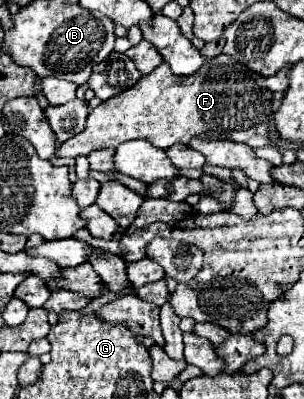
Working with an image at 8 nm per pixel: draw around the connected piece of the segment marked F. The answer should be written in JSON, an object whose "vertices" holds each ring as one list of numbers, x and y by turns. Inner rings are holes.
{"vertices":[[220,54,216,58,206,60,206,64,192,76,180,78,168,70,168,64,162,62,152,74,146,74,132,90,126,90,124,94,118,94,116,98,110,98,108,102,102,102,96,106,90,116,86,128,76,134,74,138,66,140,56,148,56,156,68,156,68,158,78,158,78,156,88,156,94,150,102,148,118,148,118,144,134,138,144,138,150,140,154,146,168,150,174,144,184,144,190,146,192,138,202,138,202,140,226,140,230,138,232,142,244,142,252,148,256,146,270,146,268,130,272,126,272,92,264,90,264,78,260,74,252,74,246,66,228,60,226,54]]}

